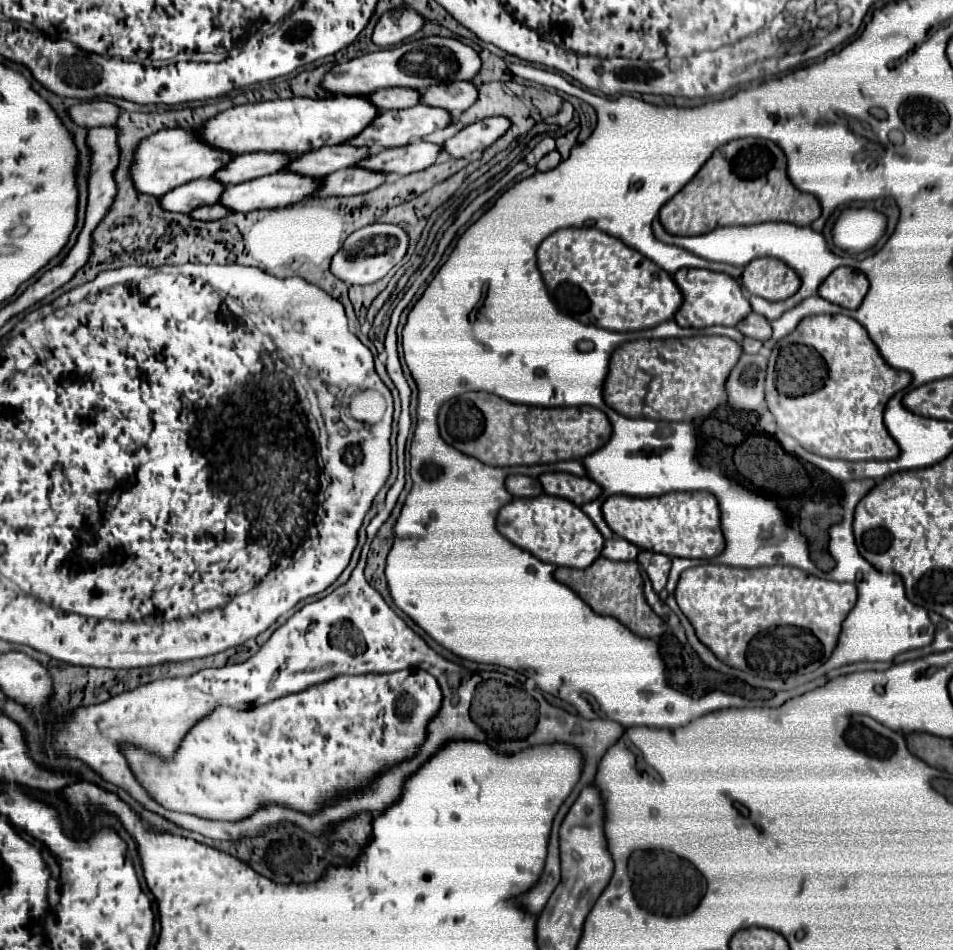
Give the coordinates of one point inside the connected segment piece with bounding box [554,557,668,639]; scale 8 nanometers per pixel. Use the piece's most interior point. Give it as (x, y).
(614, 588)

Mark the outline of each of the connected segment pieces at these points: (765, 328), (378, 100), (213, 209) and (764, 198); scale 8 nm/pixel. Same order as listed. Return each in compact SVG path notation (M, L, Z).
M750 313L736 327L738 327L740 333L744 333L744 337L754 337L758 341L766 341L772 335L772 329L770 329L768 319L762 317L762 315L758 315L758 313Z
M390 87L390 89L378 89L376 93L368 95L368 99L372 101L372 105L378 111L386 111L386 109L406 109L406 107L414 107L420 101L420 91L416 89L402 89L402 87Z
M208 205L208 207L200 207L200 209L194 209L192 213L190 213L190 217L194 217L194 219L198 219L198 221L216 221L216 219L220 219L220 217L224 217L226 213L230 213L228 209L224 209L222 205Z
M734 139L716 149L696 177L662 209L660 223L672 235L702 235L724 225L786 221L810 225L820 217L816 197L798 191L786 175L784 151L766 139Z

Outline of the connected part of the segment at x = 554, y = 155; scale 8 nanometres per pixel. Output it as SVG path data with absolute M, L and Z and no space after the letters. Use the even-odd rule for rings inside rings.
M550 151L546 157L542 157L542 159L536 163L536 169L538 169L538 171L550 171L550 169L554 169L558 163L560 163L560 153L558 153L558 151Z

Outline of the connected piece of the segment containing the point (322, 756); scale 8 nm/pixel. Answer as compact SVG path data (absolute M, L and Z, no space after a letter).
M422 669L382 675L342 675L246 711L220 705L214 713L194 723L172 757L152 755L130 743L122 743L120 747L134 777L164 809L206 817L210 821L234 823L248 819L268 803L314 815L324 809L324 805L370 787L386 769L414 759L426 741L428 721L432 721L440 709L442 691L438 681Z

